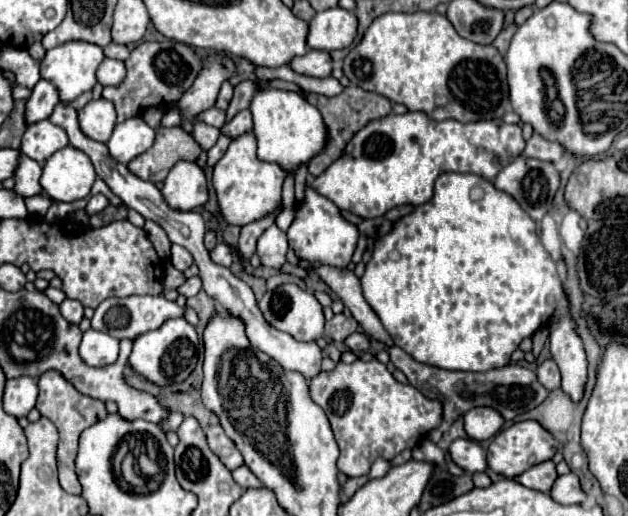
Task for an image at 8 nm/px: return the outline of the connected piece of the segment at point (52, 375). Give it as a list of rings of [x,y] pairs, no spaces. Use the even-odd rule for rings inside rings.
[[[45,371],[39,377],[39,399],[37,405],[39,413],[53,421],[59,429],[59,449],[57,449],[57,465],[59,465],[59,483],[71,495],[81,495],[81,483],[75,473],[75,455],[77,455],[77,441],[83,429],[95,425],[99,419],[107,417],[105,403],[87,395],[81,395],[59,371]]]

